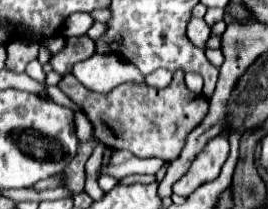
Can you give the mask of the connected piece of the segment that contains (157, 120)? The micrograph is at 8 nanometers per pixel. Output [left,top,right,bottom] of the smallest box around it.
[59,71,209,161]

